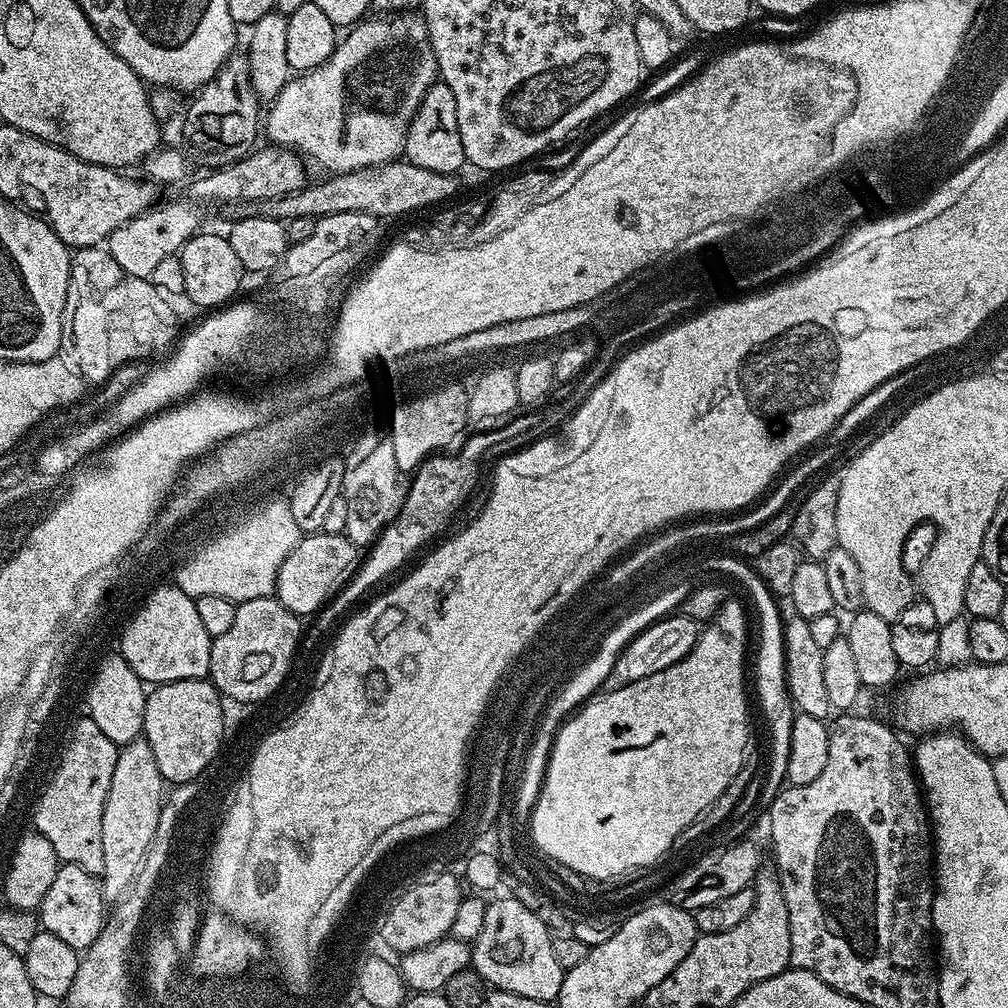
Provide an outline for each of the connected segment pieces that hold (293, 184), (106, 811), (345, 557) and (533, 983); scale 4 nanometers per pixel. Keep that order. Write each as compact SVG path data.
M279 146L257 147L248 155L232 164L217 167L209 176L200 176L188 188L188 196L177 200L157 202L142 214L138 214L122 226L118 226L107 238L106 247L114 262L134 278L149 279L154 274L154 266L162 258L177 255L180 247L191 236L201 231L204 220L204 207L207 204L245 204L270 198L282 198L289 192L305 187L304 168L306 164L291 148Z
M141 738L121 745L117 751L114 778L110 778L110 794L106 794L106 806L102 810L102 883L105 901L115 902L122 898L126 886L134 882L134 874L138 874L138 866L142 866L146 850L150 850L150 842L154 842L154 830L158 830L158 818L164 808L165 799L166 781L158 770L158 762L155 761L154 752L147 740Z
M321 530L305 535L296 543L294 550L290 550L286 562L282 562L282 566L278 570L274 595L277 600L282 602L282 606L286 606L286 610L290 610L296 616L307 618L310 615L309 617L311 617L313 614L319 613L333 596L339 594L347 586L350 577L360 567L361 559L361 549L356 548L354 542L350 542L343 534L326 534Z
M493 899L491 903L485 907L482 930L471 945L471 967L483 978L485 985L493 989L518 994L522 998L555 1001L562 990L565 970L558 966L558 961L554 958L553 933L538 920L537 914L532 913L522 902L513 899Z

